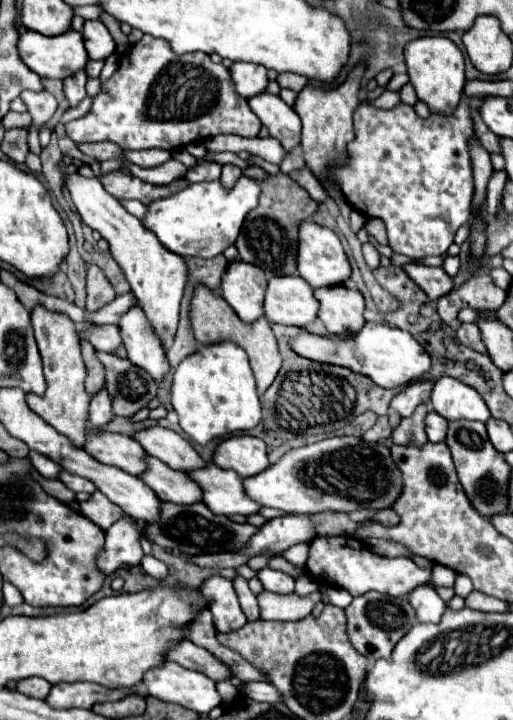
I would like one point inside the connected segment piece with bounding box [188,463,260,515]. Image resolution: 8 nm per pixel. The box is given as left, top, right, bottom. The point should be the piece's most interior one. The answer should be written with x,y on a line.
222,491

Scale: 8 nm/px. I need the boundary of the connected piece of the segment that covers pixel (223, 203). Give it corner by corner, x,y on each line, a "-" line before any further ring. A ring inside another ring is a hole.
242,175
232,189
226,189
222,181
192,183
184,191
158,199
148,205
148,213
142,225
158,235
162,245
184,257
216,257
230,245
234,245
246,215
258,205
260,183
248,175

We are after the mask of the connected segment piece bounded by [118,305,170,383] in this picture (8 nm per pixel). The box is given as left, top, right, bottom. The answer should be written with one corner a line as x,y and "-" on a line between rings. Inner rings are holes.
134,305
120,321
120,331
124,339
124,347
128,351
128,361
142,367
150,373
150,377
160,383
170,373
170,363
166,357
166,349
162,341
154,335
150,321
146,319
144,311

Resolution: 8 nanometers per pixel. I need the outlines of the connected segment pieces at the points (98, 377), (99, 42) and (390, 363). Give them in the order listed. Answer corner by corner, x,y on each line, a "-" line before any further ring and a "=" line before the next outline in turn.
82,343
82,357
84,357
84,363
86,363
86,391
90,395
94,395
98,389
102,389
102,383
104,383
104,367
100,363
100,359
96,357
96,351
94,351
94,345
88,345
88,343
=
86,21
84,23
84,45
90,59
108,59
116,51
116,43
102,21
=
366,323
362,331
354,337
318,337
310,335
310,341
306,343
306,357
322,363
336,363
350,367
356,373
362,373
370,377
380,387
402,387
410,385
416,379
424,379
430,373
432,359
426,355
424,347
408,333
396,327
378,325
378,323

